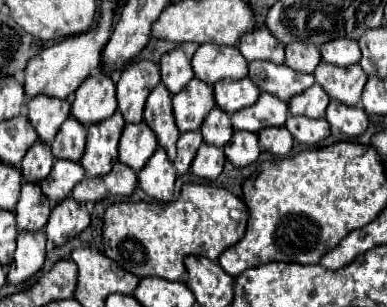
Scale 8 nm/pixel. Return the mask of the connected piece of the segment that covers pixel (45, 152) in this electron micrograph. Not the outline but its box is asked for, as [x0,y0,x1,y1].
[21,141,55,183]

